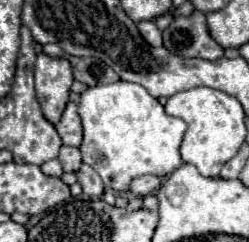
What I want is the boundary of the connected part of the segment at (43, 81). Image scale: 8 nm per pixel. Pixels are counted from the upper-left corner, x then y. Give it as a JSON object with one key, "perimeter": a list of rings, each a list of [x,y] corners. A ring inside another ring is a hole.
{"perimeter":[[[46,53],[38,55],[36,67],[36,95],[42,105],[44,117],[52,123],[58,123],[62,111],[68,103],[70,87],[72,87],[72,67],[66,57],[50,57]]]}

